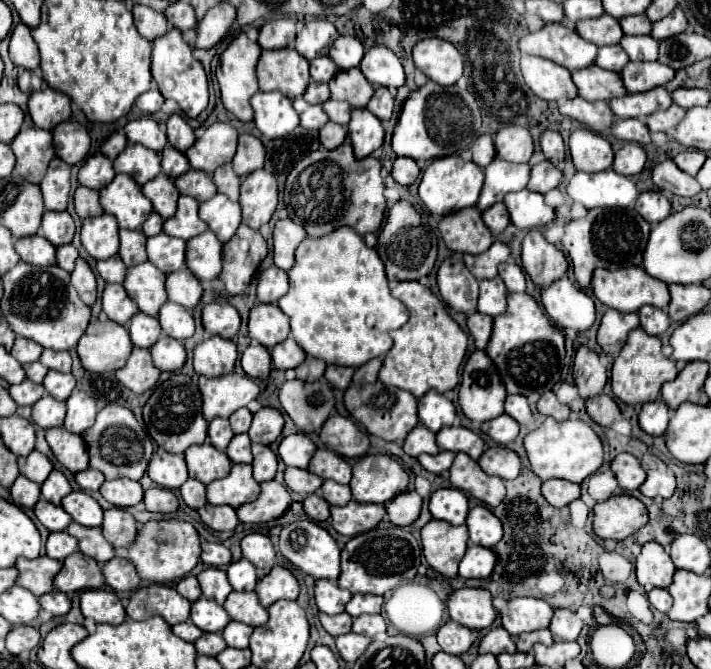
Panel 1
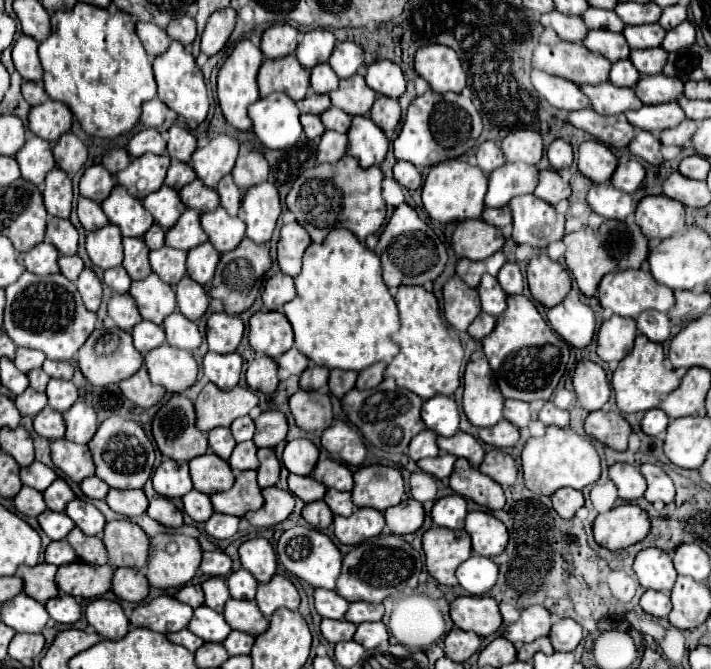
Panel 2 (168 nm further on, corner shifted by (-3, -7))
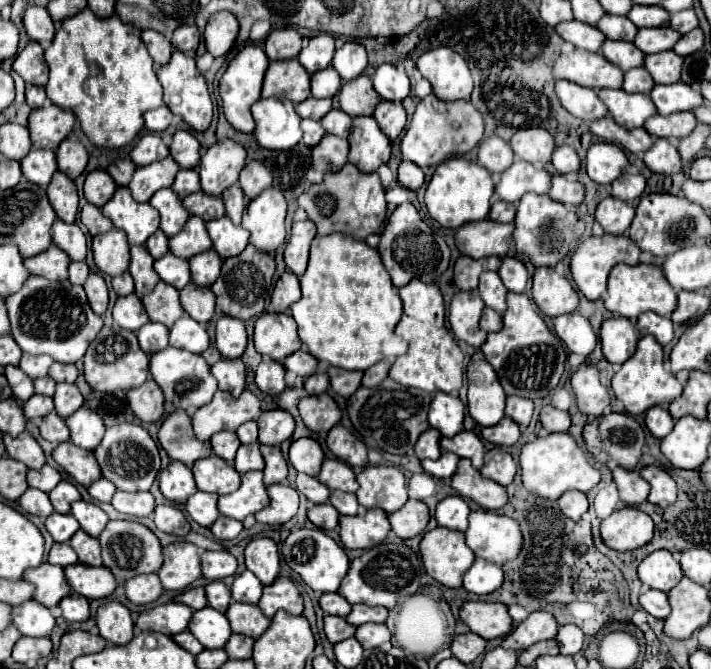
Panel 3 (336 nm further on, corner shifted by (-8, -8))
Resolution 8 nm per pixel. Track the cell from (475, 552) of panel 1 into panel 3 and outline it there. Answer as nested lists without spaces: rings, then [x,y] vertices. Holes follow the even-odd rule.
[[[475,559],[471,569],[463,575],[463,587],[477,595],[487,595],[499,589],[503,583],[503,571],[499,565]]]

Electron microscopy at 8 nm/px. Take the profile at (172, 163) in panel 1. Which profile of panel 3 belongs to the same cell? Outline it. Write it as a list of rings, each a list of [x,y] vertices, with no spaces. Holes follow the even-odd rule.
[[[179,169],[177,177],[175,177],[175,183],[171,185],[171,189],[183,199],[195,191],[199,191],[199,173],[197,169]]]

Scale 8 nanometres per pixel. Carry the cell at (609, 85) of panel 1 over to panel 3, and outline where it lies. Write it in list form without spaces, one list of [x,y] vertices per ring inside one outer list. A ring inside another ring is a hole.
[[[599,89],[597,95],[605,103],[609,115],[625,129],[643,127],[643,123],[657,113],[651,97],[645,93],[625,93],[623,89]]]

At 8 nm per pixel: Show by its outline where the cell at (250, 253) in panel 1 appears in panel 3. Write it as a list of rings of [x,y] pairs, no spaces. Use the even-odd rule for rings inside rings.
[[[247,245],[241,255],[225,259],[219,279],[211,285],[211,291],[217,295],[219,309],[225,315],[231,315],[241,321],[247,321],[251,317],[259,317],[263,313],[265,301],[269,297],[273,273],[275,273],[275,259],[269,253],[255,249],[253,245]]]

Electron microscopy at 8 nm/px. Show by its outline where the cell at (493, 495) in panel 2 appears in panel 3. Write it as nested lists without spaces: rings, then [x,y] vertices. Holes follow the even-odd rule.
[[[461,459],[459,467],[453,475],[451,487],[461,495],[475,503],[479,503],[483,509],[497,511],[507,503],[507,491],[503,485],[485,479],[477,469],[473,469],[471,461]]]

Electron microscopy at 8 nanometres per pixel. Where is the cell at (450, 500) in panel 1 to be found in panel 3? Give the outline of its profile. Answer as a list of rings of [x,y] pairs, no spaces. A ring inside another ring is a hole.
[[[455,495],[455,497],[445,497],[443,501],[439,501],[437,511],[435,511],[435,519],[439,525],[449,527],[449,529],[457,529],[457,531],[465,531],[467,529],[467,517],[469,517],[469,503]]]

